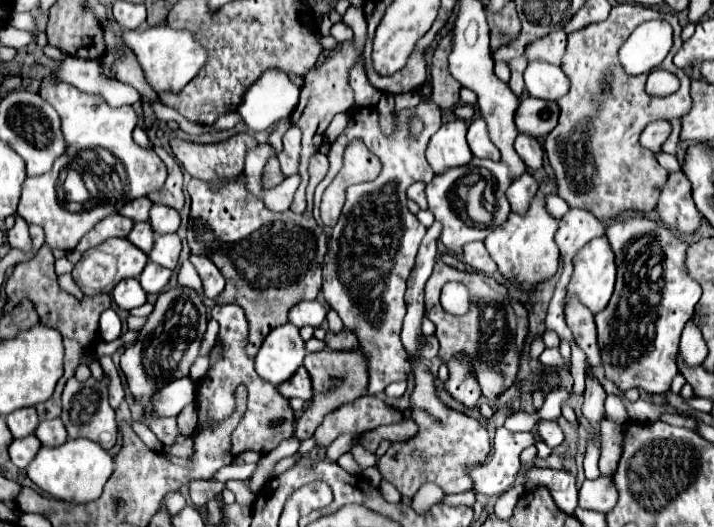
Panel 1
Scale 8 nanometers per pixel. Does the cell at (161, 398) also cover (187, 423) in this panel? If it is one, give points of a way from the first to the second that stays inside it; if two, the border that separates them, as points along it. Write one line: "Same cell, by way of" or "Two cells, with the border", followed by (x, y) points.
Two cells, with the border (176, 417), (177, 415), (179, 415), (179, 413), (181, 413), (181, 411), (185, 407), (187, 407), (187, 405), (196, 402)

